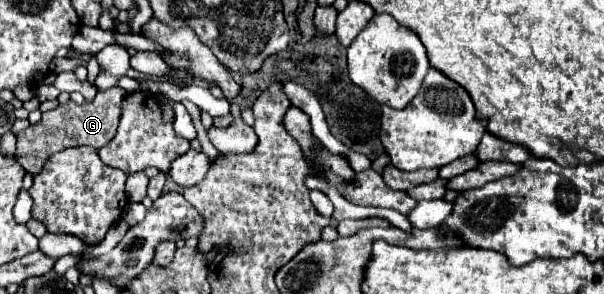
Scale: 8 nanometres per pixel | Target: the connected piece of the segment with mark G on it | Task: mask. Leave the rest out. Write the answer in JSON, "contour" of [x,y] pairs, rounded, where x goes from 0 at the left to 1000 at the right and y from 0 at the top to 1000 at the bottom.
{"contour":[[[195,293],[175,306],[175,313],[162,313],[159,333],[149,354],[123,354],[119,340],[99,354],[96,367],[73,381],[70,408],[63,422],[46,429],[43,442],[36,442],[33,456],[26,456],[26,544],[33,551],[33,565],[50,592],[66,592],[76,544],[109,503],[123,503],[123,497],[152,497],[159,510],[166,510],[172,490],[179,490],[195,435],[199,415],[199,367],[202,367],[202,340],[205,340],[209,313]]]}

